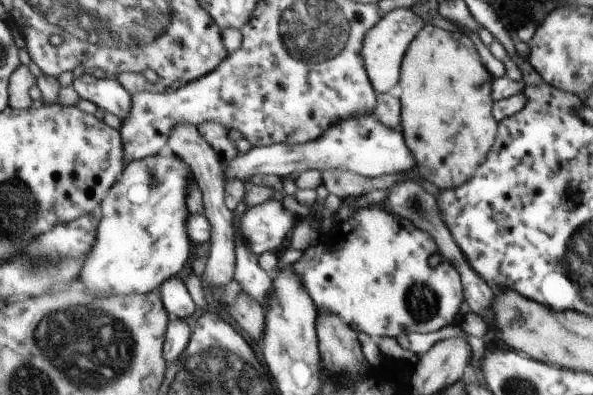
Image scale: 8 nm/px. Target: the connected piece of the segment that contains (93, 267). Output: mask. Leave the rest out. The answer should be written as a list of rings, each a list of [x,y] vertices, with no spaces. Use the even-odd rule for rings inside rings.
[[[177,153],[133,161],[100,210],[99,237],[78,281],[96,295],[151,293],[181,275],[191,259],[189,187],[195,171]]]

